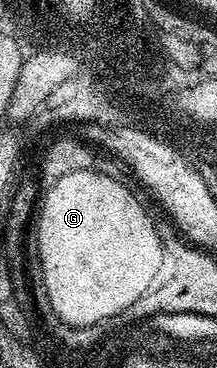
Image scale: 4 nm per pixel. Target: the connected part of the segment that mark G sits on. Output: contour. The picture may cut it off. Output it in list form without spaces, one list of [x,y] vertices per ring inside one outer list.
[[[78,172],[76,174],[70,174],[63,176],[62,178],[55,180],[52,182],[51,186],[47,189],[48,192],[45,194],[43,193],[42,196],[42,203],[39,205],[38,208],[38,219],[35,221],[34,224],[34,232],[36,228],[36,252],[38,255],[40,255],[40,276],[42,279],[44,279],[44,292],[46,295],[48,295],[48,304],[50,307],[52,307],[52,312],[54,315],[57,316],[58,319],[61,320],[61,325],[64,326],[71,326],[71,327],[90,327],[91,324],[104,324],[105,322],[108,322],[108,319],[110,318],[116,318],[118,317],[120,306],[123,306],[124,304],[128,304],[133,300],[133,298],[136,297],[136,295],[139,295],[140,291],[143,290],[143,288],[148,285],[148,279],[150,279],[150,274],[155,271],[155,264],[156,259],[158,259],[158,245],[156,244],[156,235],[154,235],[153,232],[150,231],[148,228],[148,219],[145,218],[142,213],[140,213],[140,208],[135,208],[135,204],[138,203],[138,195],[135,191],[131,192],[130,189],[128,189],[129,185],[125,183],[123,180],[115,180],[114,178],[106,178],[106,174],[102,174],[101,172]]]

